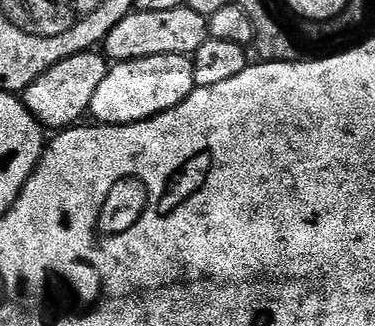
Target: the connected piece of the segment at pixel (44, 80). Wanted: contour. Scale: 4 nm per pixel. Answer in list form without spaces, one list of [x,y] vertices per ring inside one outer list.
[[[88,52],[74,54],[49,68],[33,84],[22,91],[23,103],[30,108],[32,114],[43,123],[48,131],[66,130],[78,123],[82,114],[86,115],[93,104],[93,96],[101,80],[105,80],[109,62],[102,53]]]

